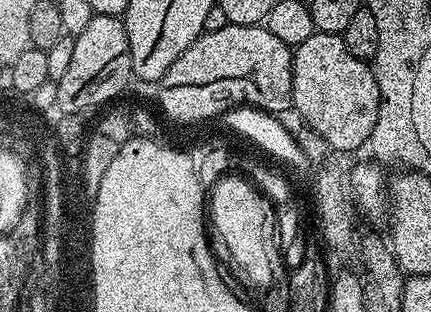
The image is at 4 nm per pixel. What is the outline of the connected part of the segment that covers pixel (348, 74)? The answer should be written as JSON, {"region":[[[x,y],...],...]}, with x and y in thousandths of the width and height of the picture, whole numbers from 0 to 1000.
{"region":[[[733,99],[726,119],[717,119],[717,131],[698,131],[694,151],[682,154],[675,205],[680,208],[680,285],[675,288],[675,327],[682,353],[689,359],[691,378],[710,394],[715,407],[733,423],[745,442],[761,455],[770,487],[807,490],[805,484],[824,484],[833,468],[842,471],[854,455],[858,433],[865,426],[865,407],[875,391],[879,349],[879,276],[870,256],[870,234],[863,205],[849,189],[831,189],[819,183],[819,170],[810,170],[810,157],[800,157],[794,122],[787,112],[766,112],[761,99]]]}

